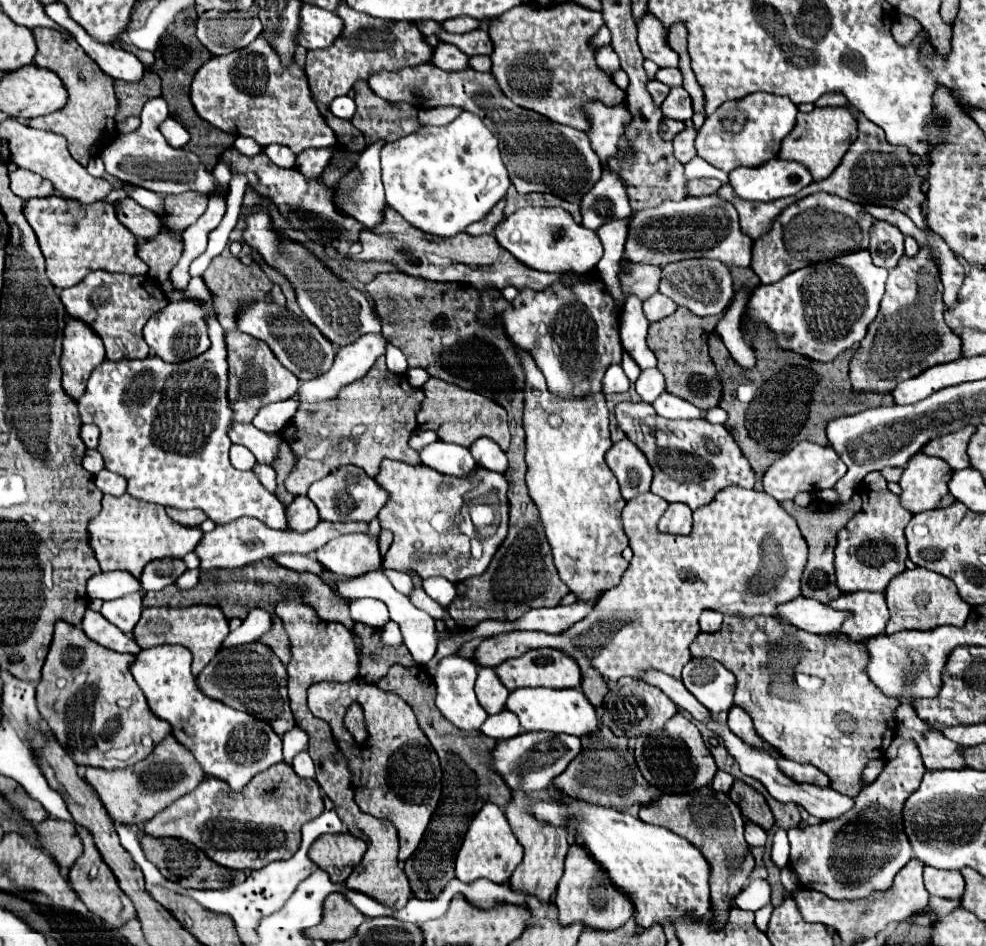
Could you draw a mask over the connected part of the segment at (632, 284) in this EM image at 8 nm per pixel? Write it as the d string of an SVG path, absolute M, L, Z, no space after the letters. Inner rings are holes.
M622 260L620 286L622 286L624 298L638 296L640 300L648 300L652 294L658 292L658 282L660 282L660 268L658 266ZM622 266L626 266L626 268L622 268Z

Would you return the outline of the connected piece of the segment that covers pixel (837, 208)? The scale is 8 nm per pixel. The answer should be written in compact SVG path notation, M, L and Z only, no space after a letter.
M826 192L806 196L786 206L772 222L772 228L754 240L750 268L758 274L762 284L778 282L798 268L816 264L820 260L830 260L852 250L868 248L868 230L872 224L874 218L864 210L862 204Z

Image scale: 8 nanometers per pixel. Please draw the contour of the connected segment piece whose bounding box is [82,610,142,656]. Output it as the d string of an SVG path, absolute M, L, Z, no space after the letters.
M86 610L84 620L82 620L82 630L86 632L86 636L102 646L108 646L110 650L116 652L128 652L128 654L138 654L142 648L136 644L134 638L126 636L124 632L120 632L114 624L108 624L108 620L104 620L104 616L100 616L100 612L94 610Z

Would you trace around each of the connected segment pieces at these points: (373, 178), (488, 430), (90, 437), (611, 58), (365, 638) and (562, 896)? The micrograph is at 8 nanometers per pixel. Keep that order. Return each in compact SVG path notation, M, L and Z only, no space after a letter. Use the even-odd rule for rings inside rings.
M378 140L374 144L370 144L358 158L356 162L356 172L358 176L348 176L344 174L342 180L336 186L336 206L344 212L354 216L356 220L360 220L366 228L376 226L376 222L382 220L382 208L386 206L384 200L384 188L382 188L382 180L380 180L380 150L384 148L384 140Z
M430 378L422 390L424 390L426 398L418 412L420 430L434 430L440 440L454 442L460 446L470 446L476 438L488 436L488 438L496 440L502 446L502 450L508 450L508 444L510 444L508 416L500 404L496 404L494 400L490 400L474 390L460 388L456 384L444 382L440 378Z
M84 424L82 426L82 432L80 432L80 438L84 440L86 448L96 448L98 446L98 438L100 438L100 430L96 426Z
M610 46L598 48L598 50L594 52L594 60L596 60L596 66L598 66L608 78L612 78L612 74L620 68L618 56L616 56L616 52L614 52Z
M356 626L354 638L360 650L358 679L366 683L377 683L384 677L390 666L396 662L400 664L414 664L408 648L384 646L380 642L380 634L368 626Z
M572 842L568 856L566 856L566 868L564 876L560 878L560 884L556 888L554 904L558 906L558 920L562 924L572 922L584 922L590 928L618 928L626 924L626 920L634 914L634 904L628 894L620 892L612 880L608 878L608 872L586 852L586 848L578 842Z

